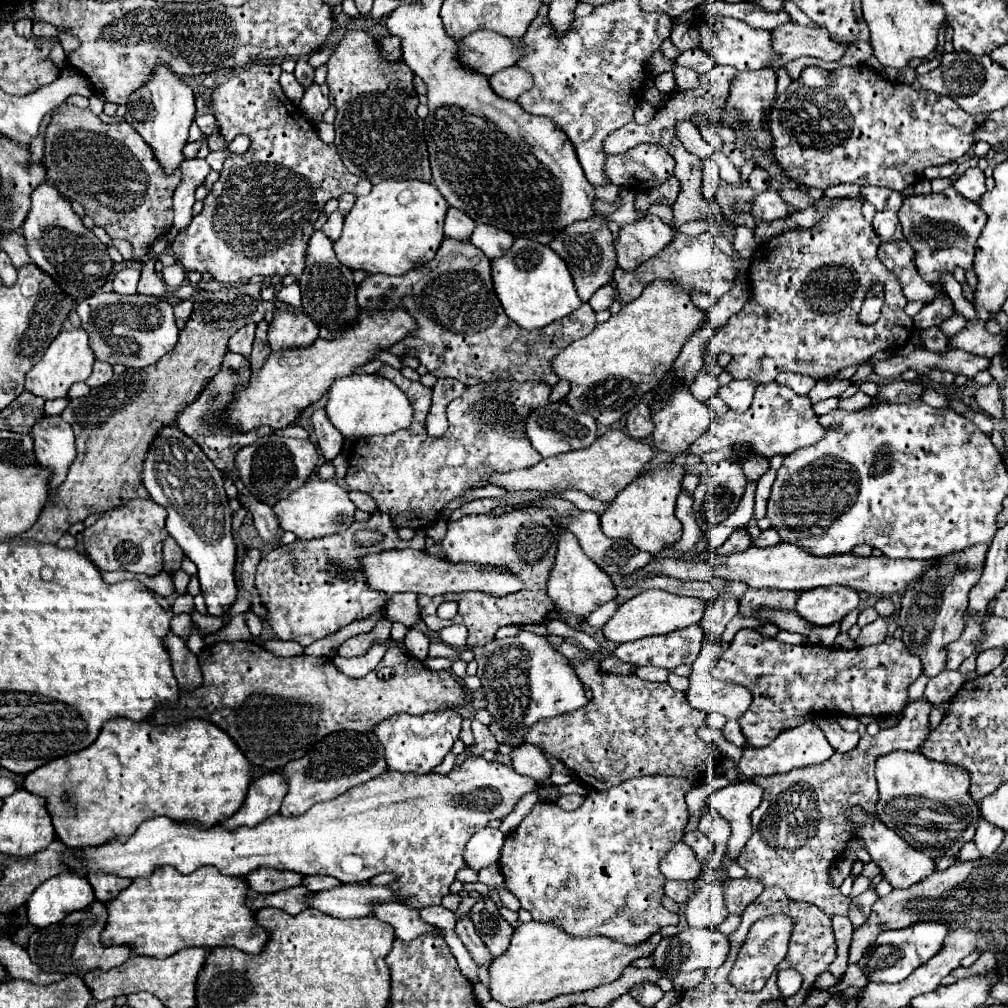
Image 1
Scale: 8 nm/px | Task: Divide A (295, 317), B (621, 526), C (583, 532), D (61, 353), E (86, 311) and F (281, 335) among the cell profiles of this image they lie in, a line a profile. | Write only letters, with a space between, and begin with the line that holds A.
A F
B
C
D
E

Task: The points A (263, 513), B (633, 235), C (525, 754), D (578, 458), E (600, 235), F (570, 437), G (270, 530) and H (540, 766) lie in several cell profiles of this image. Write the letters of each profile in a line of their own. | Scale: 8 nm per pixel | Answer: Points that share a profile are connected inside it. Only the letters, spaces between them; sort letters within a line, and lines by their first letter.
A G
B
C H
D
E
F

